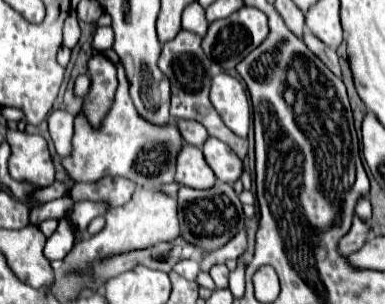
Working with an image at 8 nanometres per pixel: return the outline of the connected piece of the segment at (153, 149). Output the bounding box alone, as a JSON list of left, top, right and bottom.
[62,66,184,189]

